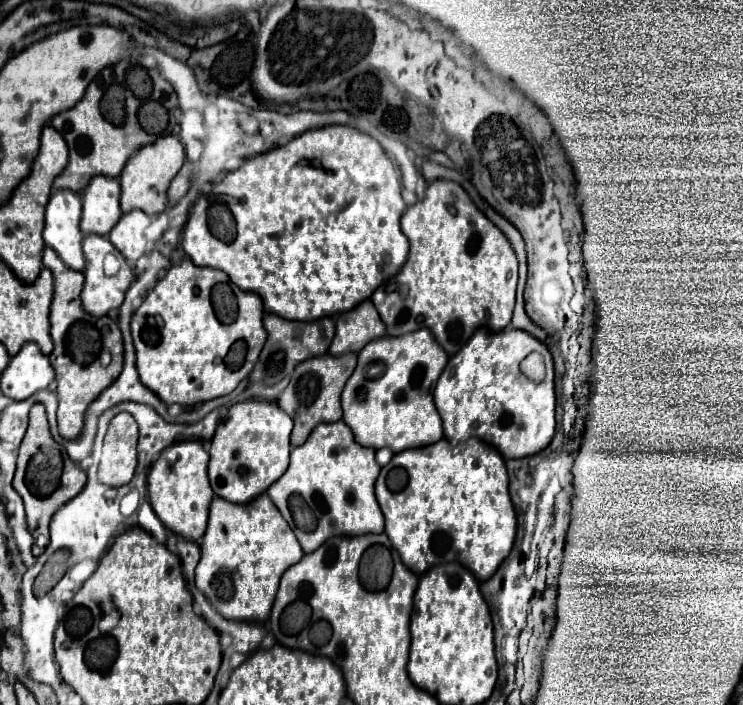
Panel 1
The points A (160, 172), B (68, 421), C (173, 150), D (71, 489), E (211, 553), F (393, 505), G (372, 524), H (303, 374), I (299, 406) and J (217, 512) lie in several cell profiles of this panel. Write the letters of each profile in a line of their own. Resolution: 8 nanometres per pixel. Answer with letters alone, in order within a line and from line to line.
A C
B
D
E J
F
G
H I

